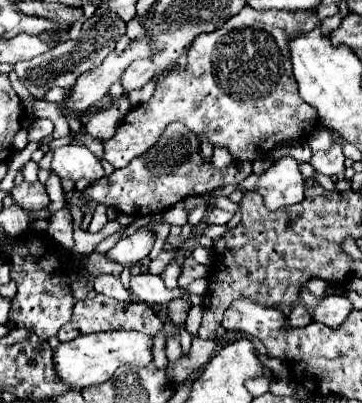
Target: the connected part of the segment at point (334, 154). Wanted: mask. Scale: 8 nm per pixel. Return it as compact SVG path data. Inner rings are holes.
M337 143L329 151L313 153L313 157L311 157L311 165L315 167L315 171L329 175L329 177L341 175L345 171L343 161L345 161L345 155L341 151L341 145L337 145Z

